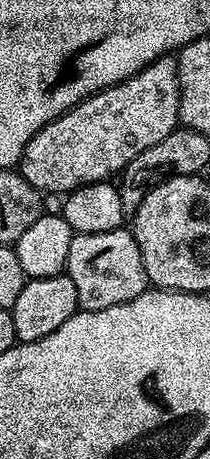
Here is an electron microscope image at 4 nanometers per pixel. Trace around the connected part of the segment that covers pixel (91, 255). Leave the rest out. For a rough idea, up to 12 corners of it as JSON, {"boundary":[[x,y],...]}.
{"boundary":[[125,226],[76,233],[65,272],[98,312],[150,287]]}

